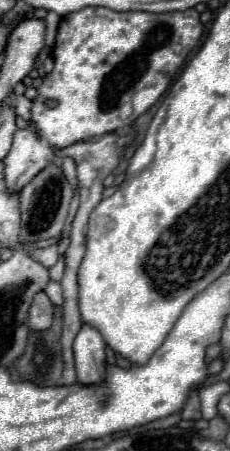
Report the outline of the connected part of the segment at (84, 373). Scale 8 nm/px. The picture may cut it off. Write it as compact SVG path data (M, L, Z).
M87 323L81 325L73 343L77 381L83 385L101 383L105 377L105 341L99 331Z

